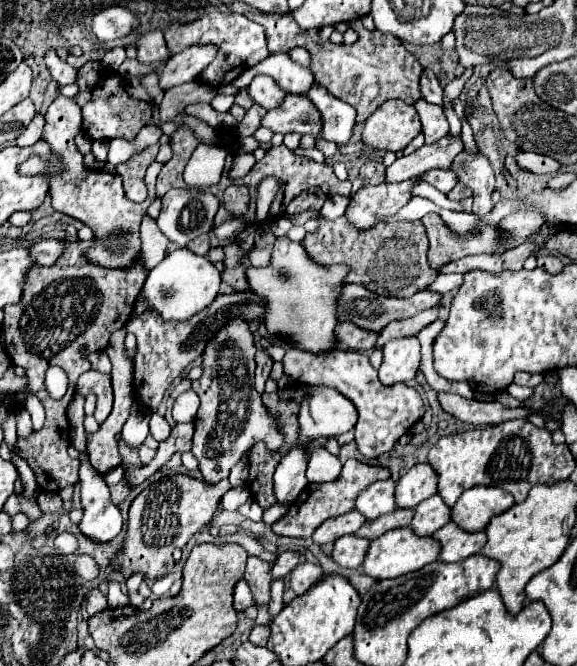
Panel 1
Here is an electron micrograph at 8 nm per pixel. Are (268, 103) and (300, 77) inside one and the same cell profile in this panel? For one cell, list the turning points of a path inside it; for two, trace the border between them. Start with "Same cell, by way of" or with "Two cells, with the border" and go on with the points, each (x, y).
Two cells, with the border (248, 87), (253, 77), (263, 74), (272, 77), (286, 94)

